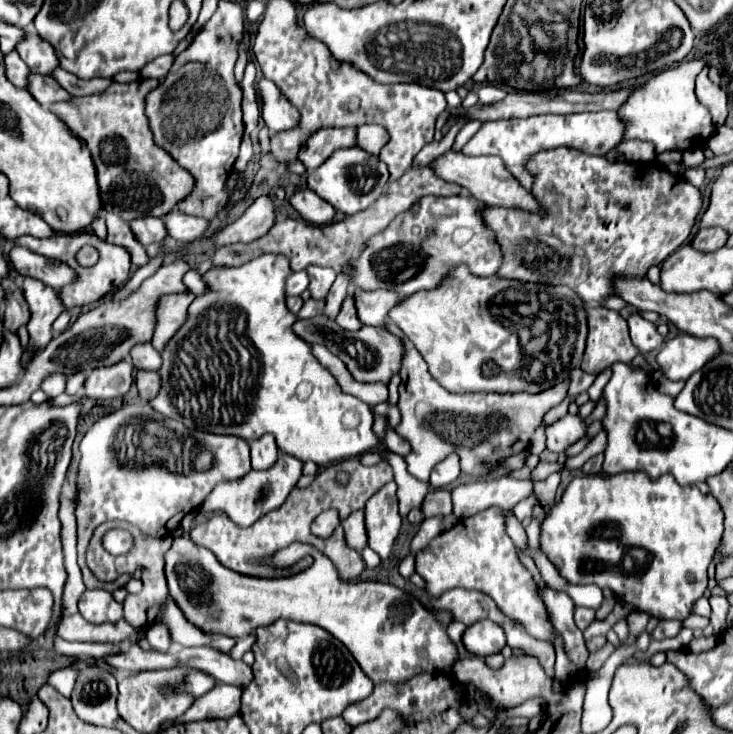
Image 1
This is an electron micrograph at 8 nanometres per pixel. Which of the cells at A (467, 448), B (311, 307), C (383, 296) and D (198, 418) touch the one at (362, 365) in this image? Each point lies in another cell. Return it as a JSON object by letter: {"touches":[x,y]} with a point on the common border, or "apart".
{"A":{"touches":[403,359]},"B":{"touches":[309,317]},"C":{"touches":[373,325]},"D":{"touches":[299,335]}}

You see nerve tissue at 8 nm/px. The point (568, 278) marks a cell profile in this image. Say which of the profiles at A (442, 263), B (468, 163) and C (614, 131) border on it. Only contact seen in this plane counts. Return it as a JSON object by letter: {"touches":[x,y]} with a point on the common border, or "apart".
{"A":{"touches":[494,238]},"B":{"touches":[519,208]},"C":{"touches":[553,148]}}

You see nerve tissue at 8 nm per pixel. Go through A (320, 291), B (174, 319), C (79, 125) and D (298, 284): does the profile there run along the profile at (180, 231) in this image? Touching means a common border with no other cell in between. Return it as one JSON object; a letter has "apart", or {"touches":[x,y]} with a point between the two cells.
{"A":"apart","B":"apart","C":{"touches":[168,211]},"D":"apart"}

